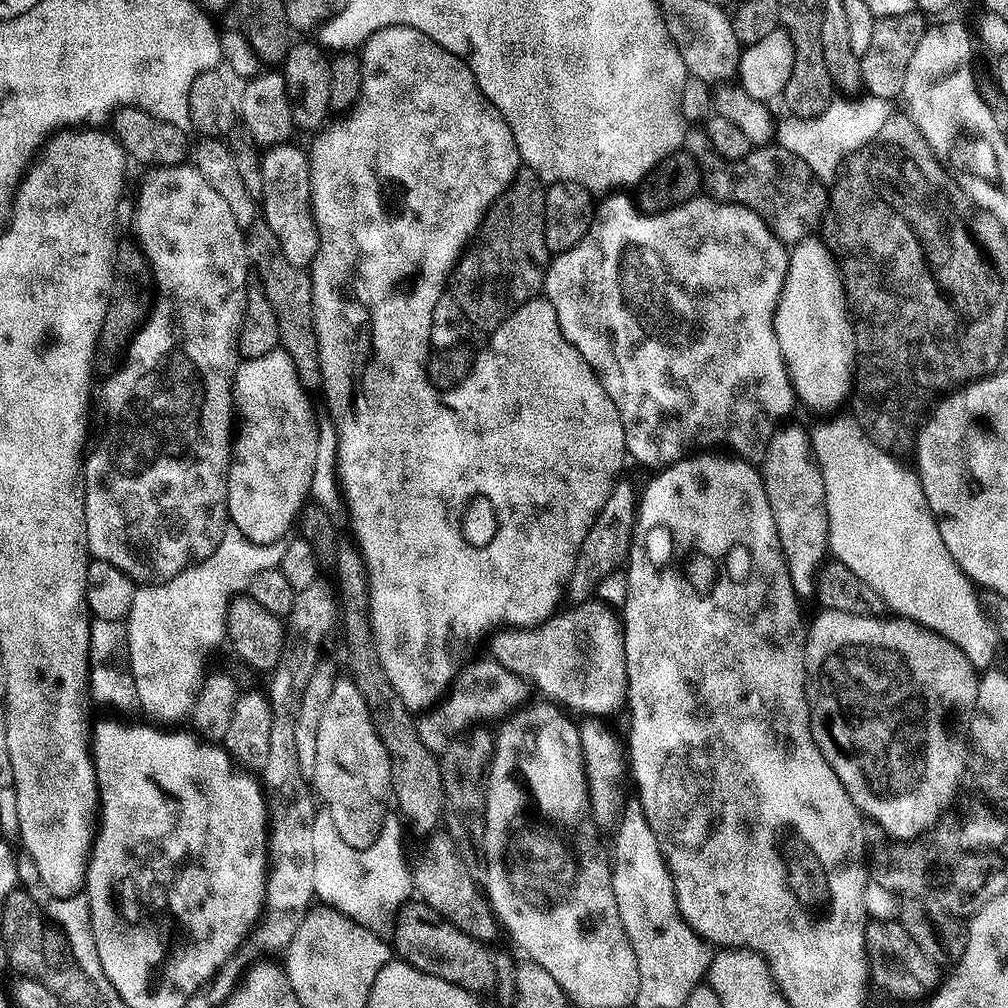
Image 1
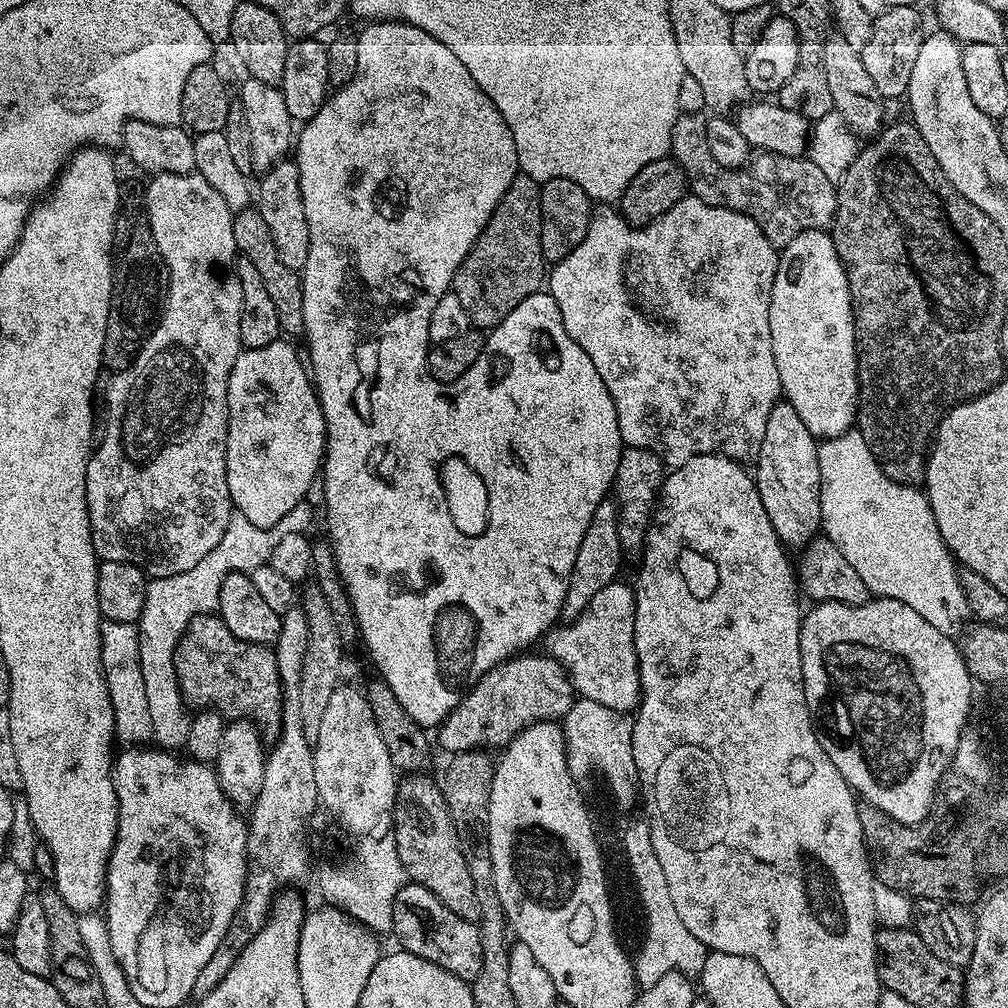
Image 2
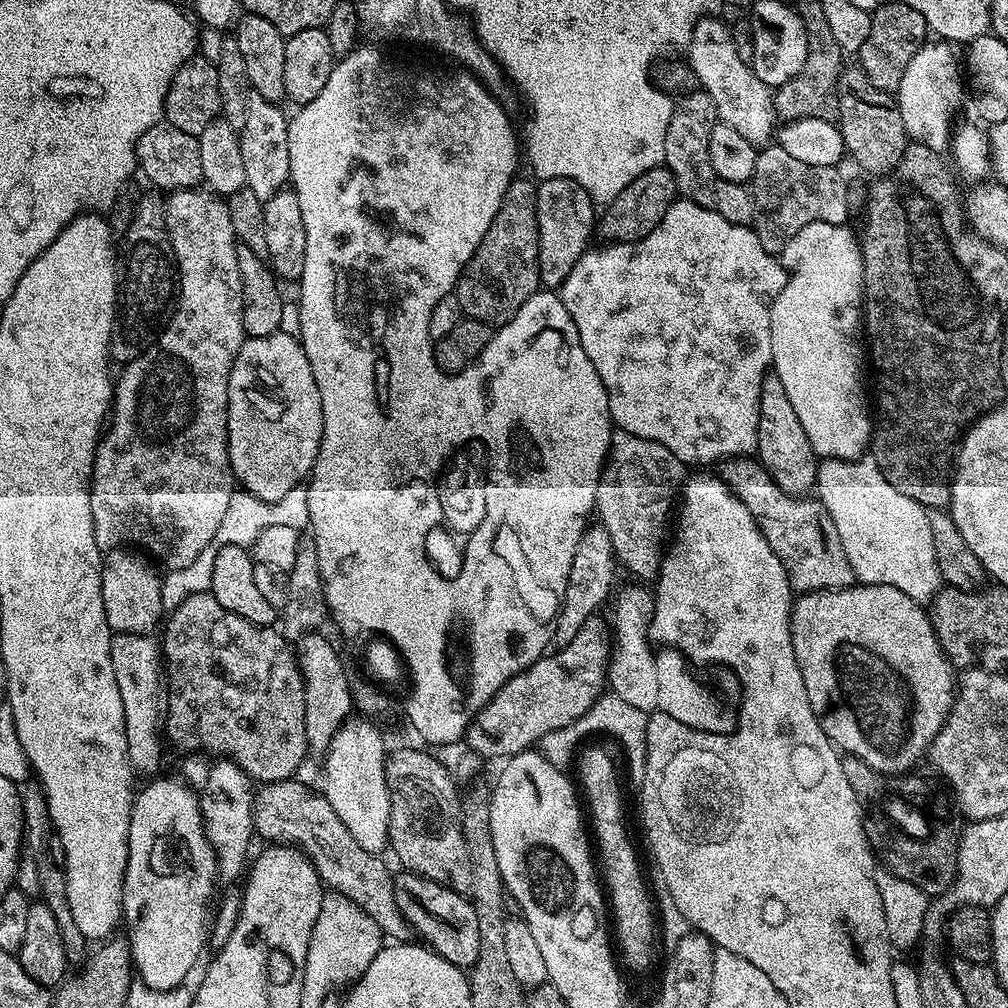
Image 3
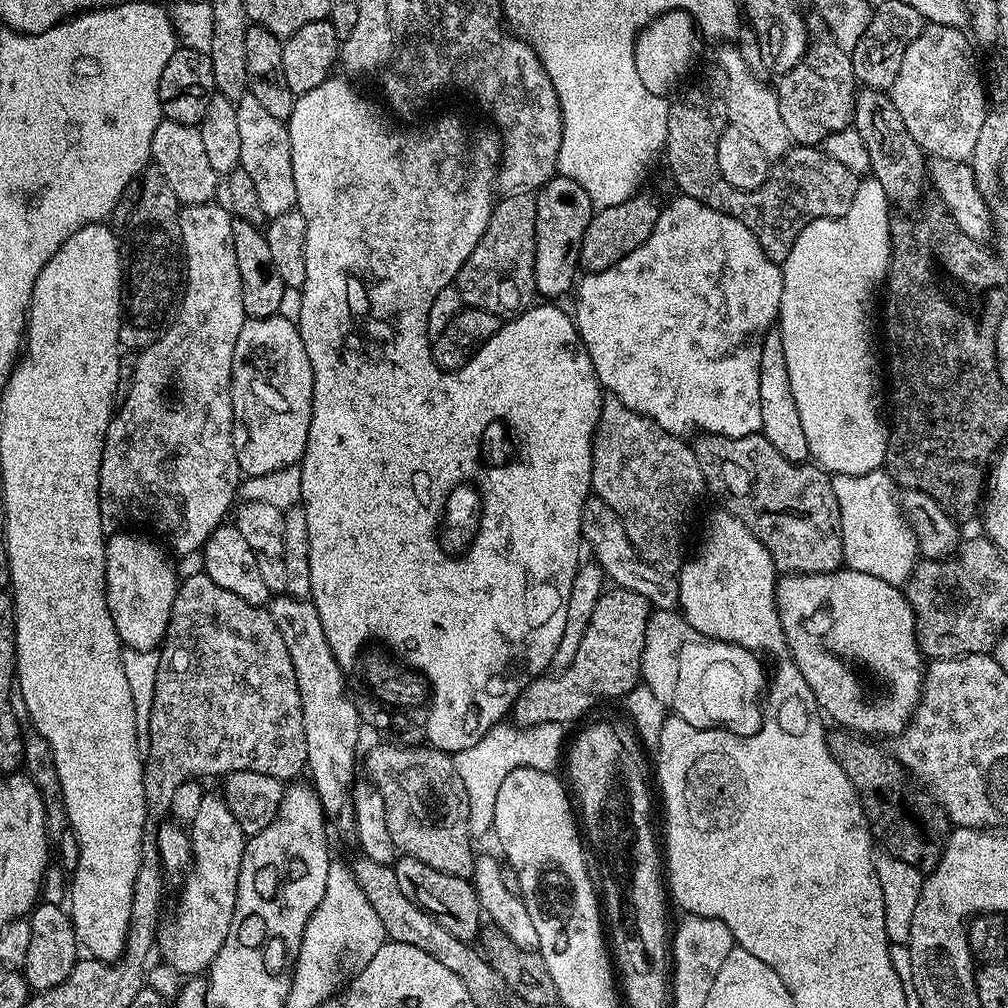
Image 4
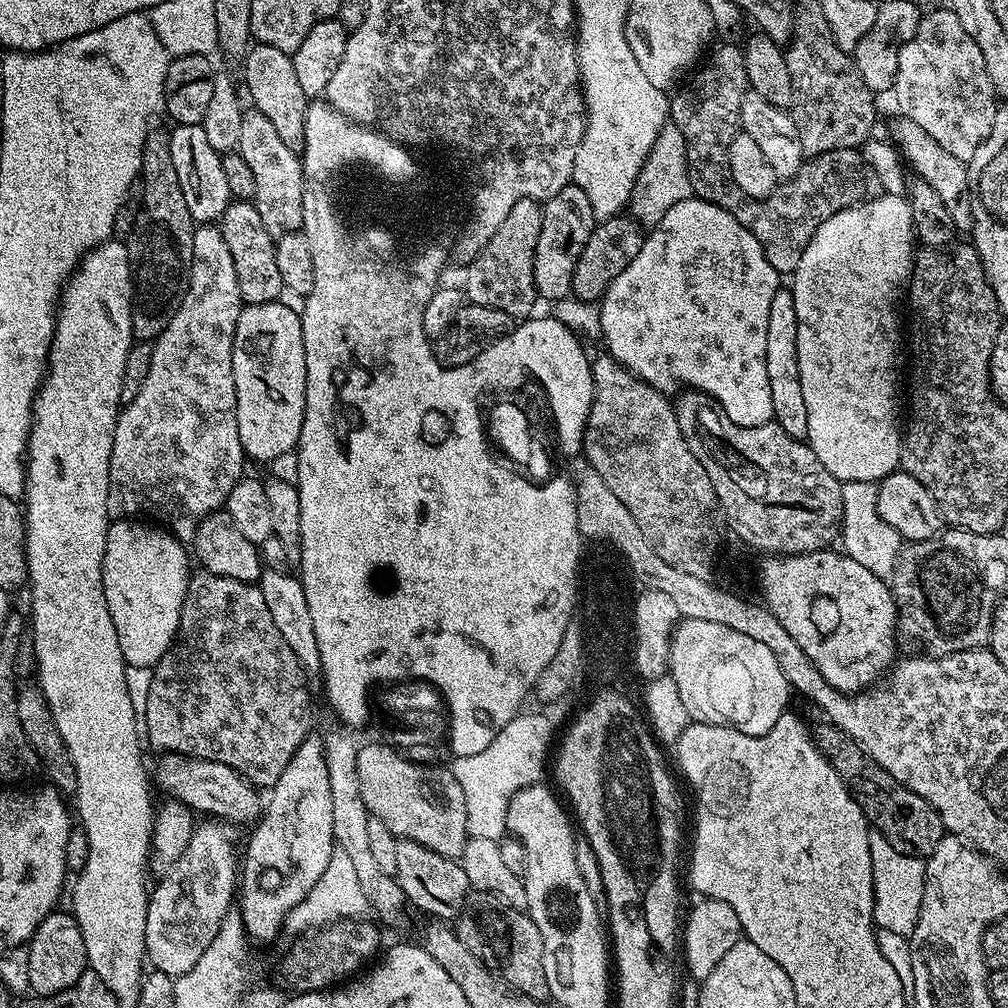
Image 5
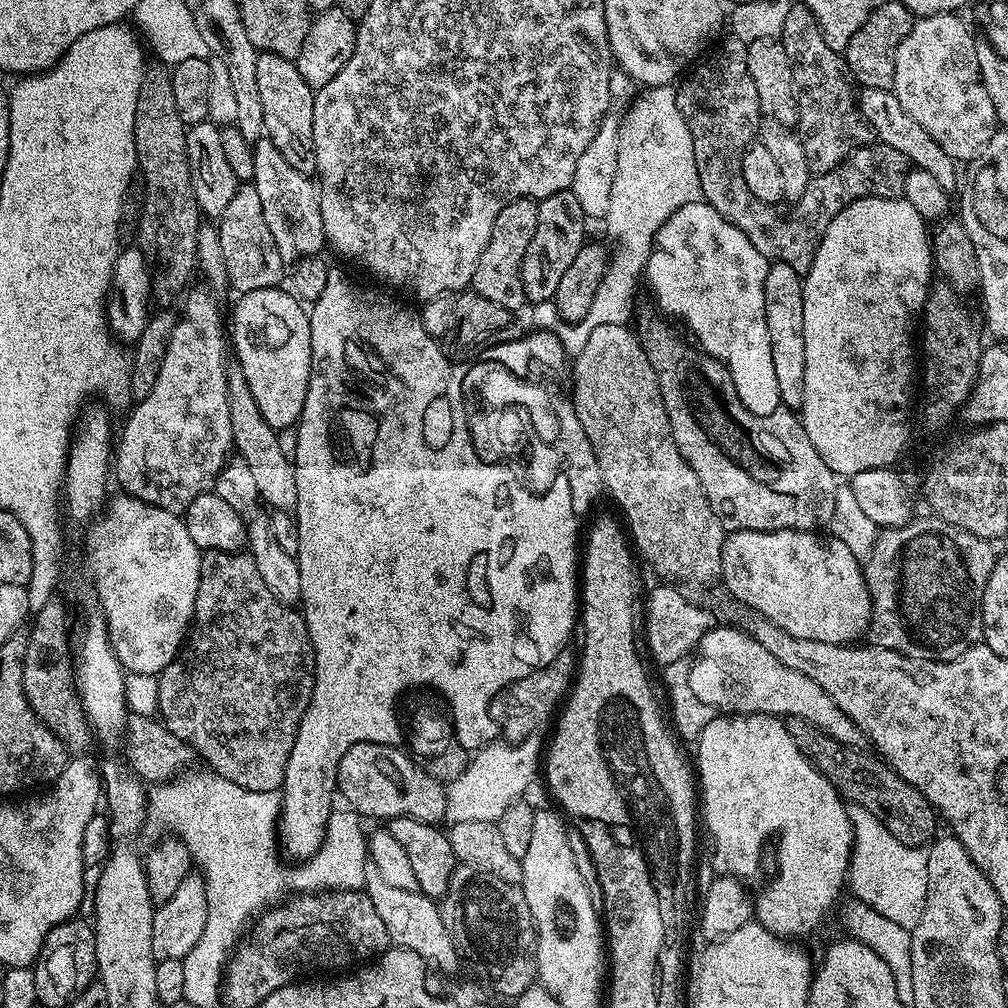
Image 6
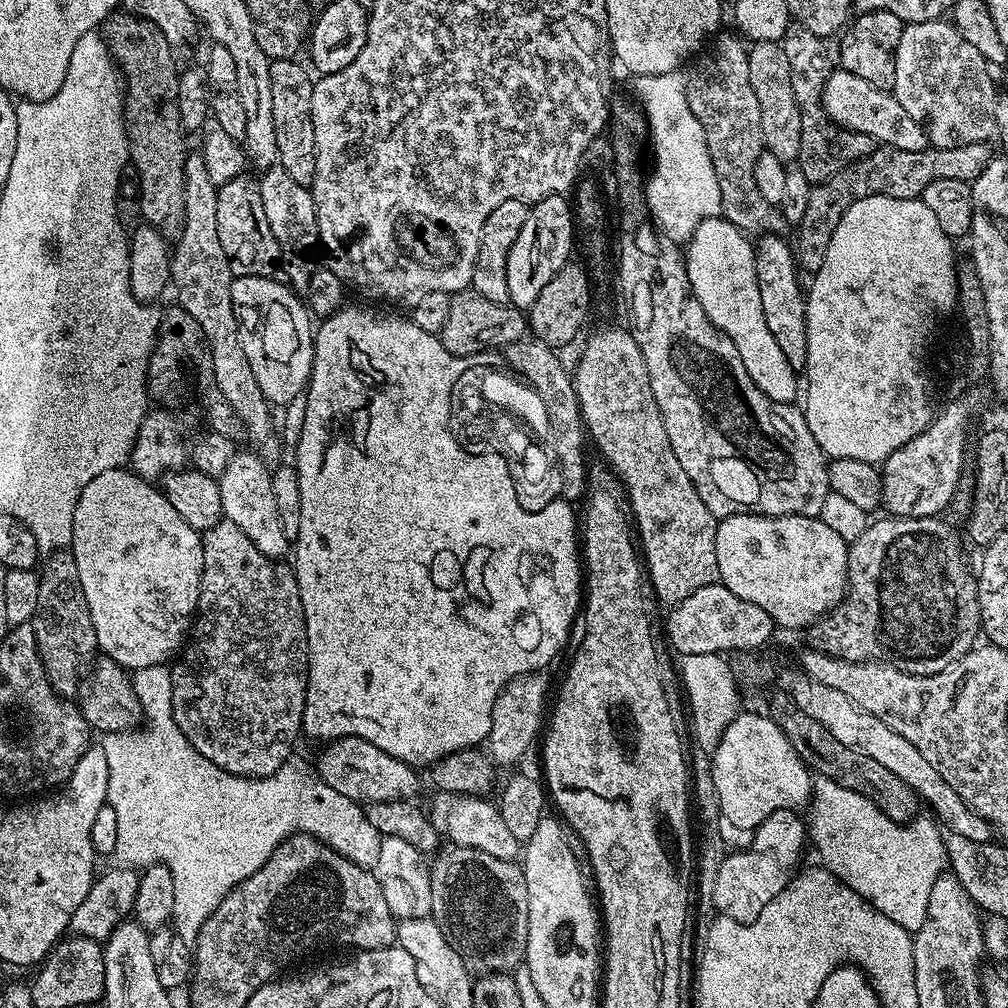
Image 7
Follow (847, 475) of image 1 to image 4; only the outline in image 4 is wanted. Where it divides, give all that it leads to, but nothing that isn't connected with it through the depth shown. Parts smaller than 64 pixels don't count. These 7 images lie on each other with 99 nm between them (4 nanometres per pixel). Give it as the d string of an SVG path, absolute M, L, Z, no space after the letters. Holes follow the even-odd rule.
M887 471L861 476L832 476L838 498L844 564L862 574L874 574L882 582L907 585L918 563L918 541L898 503L898 488Z

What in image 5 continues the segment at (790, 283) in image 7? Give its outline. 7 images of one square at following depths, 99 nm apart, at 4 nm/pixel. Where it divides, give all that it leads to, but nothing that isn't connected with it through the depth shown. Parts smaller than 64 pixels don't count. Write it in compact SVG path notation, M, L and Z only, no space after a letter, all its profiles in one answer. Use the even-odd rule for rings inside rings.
M777 290L774 302L770 302L770 318L766 330L767 374L770 378L772 414L786 434L795 440L804 440L808 434L806 426L806 398L802 396L802 378L798 368L798 314L794 308L791 291Z

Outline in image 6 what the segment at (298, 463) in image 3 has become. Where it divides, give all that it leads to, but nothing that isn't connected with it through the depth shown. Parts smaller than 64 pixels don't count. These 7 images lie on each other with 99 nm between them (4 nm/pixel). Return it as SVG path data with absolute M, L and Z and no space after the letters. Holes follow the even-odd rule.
M277 286L239 297L230 316L230 344L258 414L275 430L293 427L302 414L312 369L309 313L291 292Z

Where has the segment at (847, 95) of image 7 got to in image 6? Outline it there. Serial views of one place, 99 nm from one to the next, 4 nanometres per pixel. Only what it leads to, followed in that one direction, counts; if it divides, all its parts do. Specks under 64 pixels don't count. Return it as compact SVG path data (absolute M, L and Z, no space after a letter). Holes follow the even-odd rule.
M860 88L858 103L862 118L872 127L873 137L879 143L898 150L898 154L907 158L909 165L929 173L944 189L952 190L955 184L957 187L957 161L952 160L950 154L946 154L946 150L942 150L942 146L938 146L938 142L934 142L934 138L930 138L930 134L926 134L926 130L922 130L914 118L910 118L910 114L906 114L906 110L902 110L902 102L898 102L895 91Z

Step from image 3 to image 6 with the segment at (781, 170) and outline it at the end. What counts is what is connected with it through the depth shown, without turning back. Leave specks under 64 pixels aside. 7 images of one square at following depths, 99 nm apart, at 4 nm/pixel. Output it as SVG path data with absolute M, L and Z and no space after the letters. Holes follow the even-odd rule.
M728 34L719 39L709 53L703 55L679 81L676 88L676 101L679 113L686 119L691 141L694 142L694 160L695 166L698 167L701 197L707 204L714 206L714 210L718 210L718 214L722 214L726 222L738 226L738 230L742 230L742 234L746 234L746 238L754 242L754 250L768 257L769 261L790 266L795 272L803 274L810 270L814 262L814 253L816 253L812 249L812 244L822 242L830 222L834 222L834 218L842 214L846 206L867 196L896 198L904 191L904 179L910 169L907 158L898 154L898 150L890 146L873 142L867 144L865 148L859 148L856 152L850 153L848 159L834 170L821 176L812 176L806 186L806 194L802 194L802 198L793 204L788 202L770 204L754 198L742 174L741 160L742 154L754 138L752 121L757 117L759 119L762 113L758 102L758 90L755 89L754 80L749 72L747 43L734 35Z

